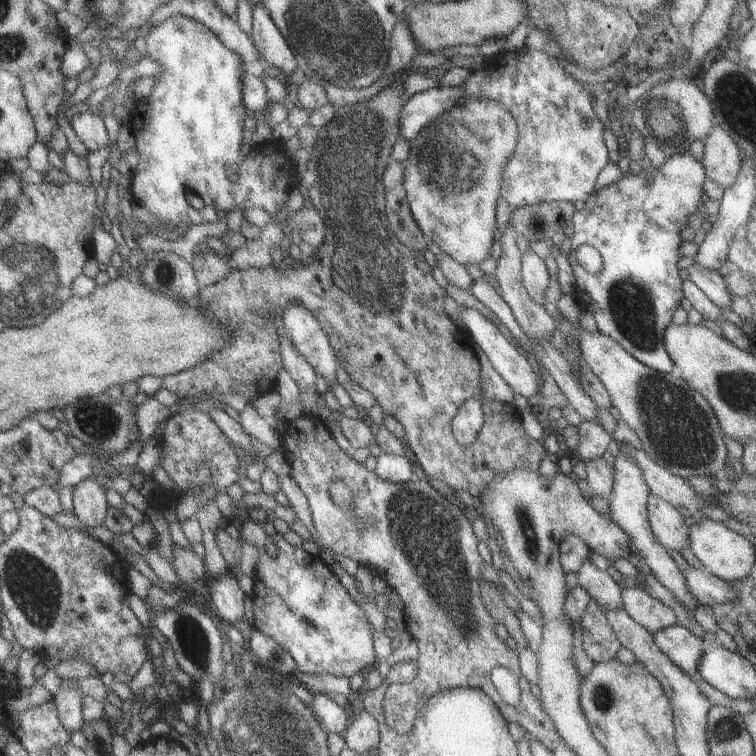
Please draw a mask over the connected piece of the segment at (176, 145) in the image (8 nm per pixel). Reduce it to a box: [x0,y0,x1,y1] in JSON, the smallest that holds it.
[129,15,292,229]

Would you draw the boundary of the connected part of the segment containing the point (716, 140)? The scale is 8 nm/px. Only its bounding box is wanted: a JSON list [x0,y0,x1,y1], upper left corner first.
[700,122,740,189]

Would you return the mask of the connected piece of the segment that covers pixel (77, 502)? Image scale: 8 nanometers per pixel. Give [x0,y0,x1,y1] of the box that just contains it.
[71,477,108,528]

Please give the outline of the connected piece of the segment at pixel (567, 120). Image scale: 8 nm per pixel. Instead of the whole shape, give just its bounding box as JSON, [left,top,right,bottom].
[399,45,609,209]

